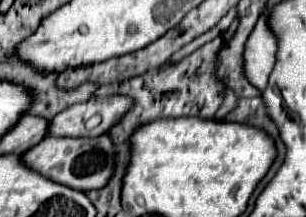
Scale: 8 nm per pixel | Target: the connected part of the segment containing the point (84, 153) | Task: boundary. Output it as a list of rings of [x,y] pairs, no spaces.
[[[106,135],[96,139],[44,139],[42,143],[30,147],[30,151],[22,153],[22,159],[30,163],[36,171],[42,171],[48,179],[54,179],[62,185],[74,187],[78,191],[104,187],[112,175],[114,167],[114,145]]]

